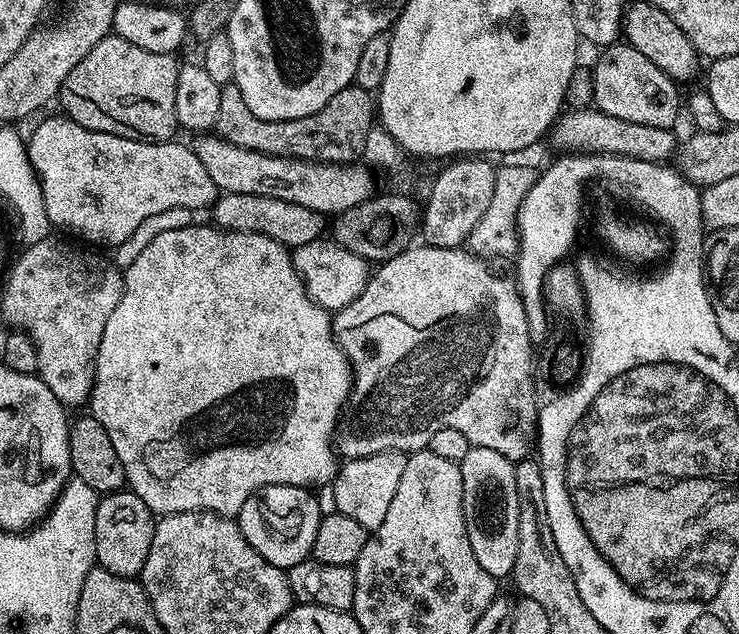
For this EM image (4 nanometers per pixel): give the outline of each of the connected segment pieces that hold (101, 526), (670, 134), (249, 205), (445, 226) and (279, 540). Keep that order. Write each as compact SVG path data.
M131 490L101 495L96 501L94 514L97 565L110 570L110 574L139 577L140 571L146 566L146 554L150 554L150 542L154 538L155 529L154 513Z
M595 106L568 110L557 119L550 129L550 141L564 154L601 152L611 156L638 158L642 162L662 164L672 159L678 152L678 139L672 128L662 126L642 126L642 122L626 122L623 118L610 118Z
M223 193L211 205L211 223L225 232L253 232L266 238L274 238L279 244L291 250L298 246L306 246L306 242L321 239L326 232L326 217L321 212L306 210L292 202L282 202L278 198L258 196L256 194Z
M456 158L447 163L436 176L432 189L428 192L428 201L422 204L422 240L425 245L434 248L458 248L467 241L474 226L482 219L493 197L497 165L488 158Z
M271 484L256 489L246 498L238 523L246 542L250 542L250 546L254 546L254 550L262 554L266 562L287 570L311 557L322 509L310 493L308 488Z

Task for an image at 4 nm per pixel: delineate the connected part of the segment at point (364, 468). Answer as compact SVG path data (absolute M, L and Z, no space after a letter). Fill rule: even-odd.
M375 452L362 458L344 460L337 467L336 478L330 485L335 511L346 514L346 518L354 518L358 526L375 530L382 526L386 513L390 510L390 502L398 490L398 482L402 482L402 473L406 471L408 456L403 452Z

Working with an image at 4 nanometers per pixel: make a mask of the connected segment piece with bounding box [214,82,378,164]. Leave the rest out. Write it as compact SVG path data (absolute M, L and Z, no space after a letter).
M233 82L223 85L218 102L215 135L234 146L265 152L267 156L291 156L294 160L312 160L315 164L350 164L361 159L367 132L374 127L378 108L373 93L362 90L355 82L338 90L322 110L293 120L263 120L246 106L246 98Z

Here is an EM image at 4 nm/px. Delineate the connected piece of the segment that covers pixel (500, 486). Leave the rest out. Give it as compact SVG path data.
M485 448L470 449L466 458L459 463L464 487L464 521L466 534L470 538L470 547L474 549L474 558L478 558L478 566L486 570L486 574L497 578L508 578L512 575L514 558L518 554L518 486L514 486L514 464L498 450Z

